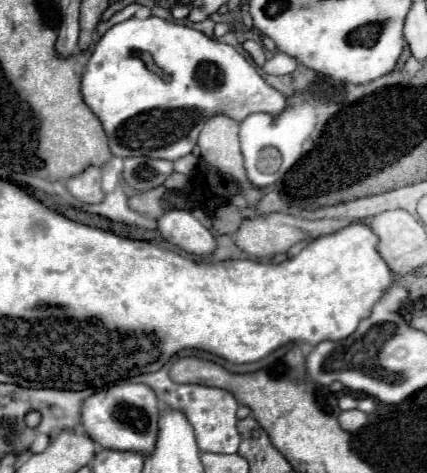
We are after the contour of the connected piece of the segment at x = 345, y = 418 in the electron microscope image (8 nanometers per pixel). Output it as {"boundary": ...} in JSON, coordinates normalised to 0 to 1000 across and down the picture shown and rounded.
{"boundary":[[[808,867],[808,871],[794,875],[794,896],[799,896],[799,905],[808,905],[813,913],[841,909],[855,892],[859,892],[859,875],[845,871],[845,867]]]}

